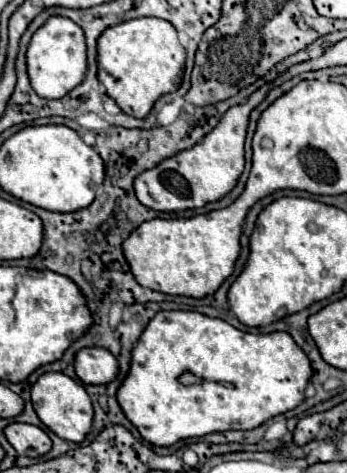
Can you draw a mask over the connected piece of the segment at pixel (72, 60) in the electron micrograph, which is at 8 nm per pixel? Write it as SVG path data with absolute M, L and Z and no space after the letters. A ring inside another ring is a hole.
M50 16L34 34L26 50L32 88L40 98L62 98L78 86L86 74L86 42L82 28L66 16Z

